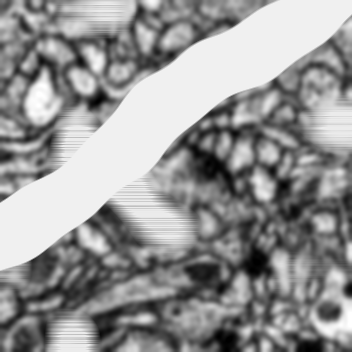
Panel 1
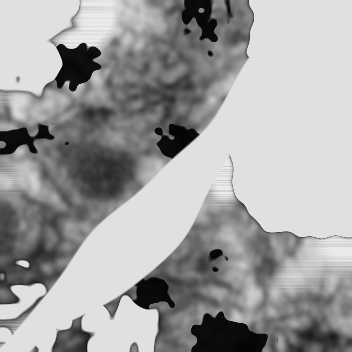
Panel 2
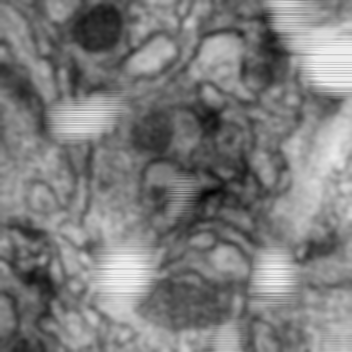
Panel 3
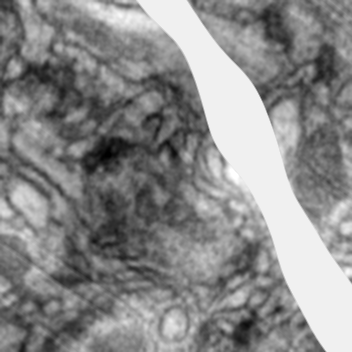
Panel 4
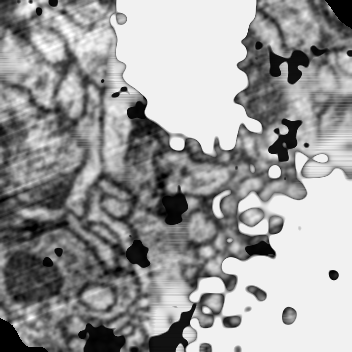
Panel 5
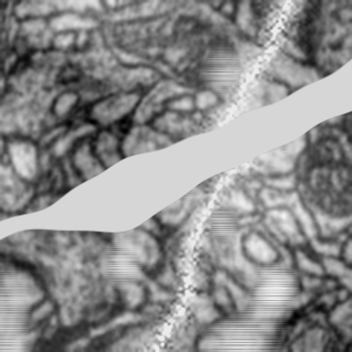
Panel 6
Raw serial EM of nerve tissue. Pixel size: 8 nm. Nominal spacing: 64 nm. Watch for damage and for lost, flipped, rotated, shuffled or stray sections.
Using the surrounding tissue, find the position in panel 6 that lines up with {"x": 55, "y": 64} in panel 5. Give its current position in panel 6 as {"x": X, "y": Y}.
{"x": 0, "y": 155}

